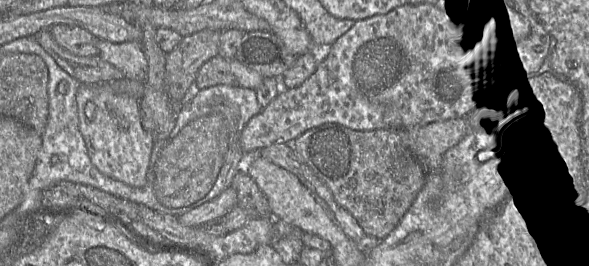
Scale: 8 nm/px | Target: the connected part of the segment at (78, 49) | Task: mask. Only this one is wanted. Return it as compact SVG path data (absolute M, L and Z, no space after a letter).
M56 24L50 28L50 32L61 47L75 55L84 57L99 54L99 38L79 25Z

